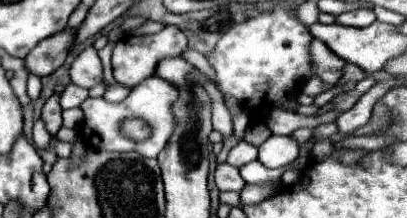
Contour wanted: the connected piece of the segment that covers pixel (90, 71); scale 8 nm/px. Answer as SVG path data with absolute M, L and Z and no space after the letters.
M86 47L72 63L70 67L70 77L72 83L84 89L92 89L94 85L104 81L104 73L102 73L102 63L100 57L96 53L94 47Z

